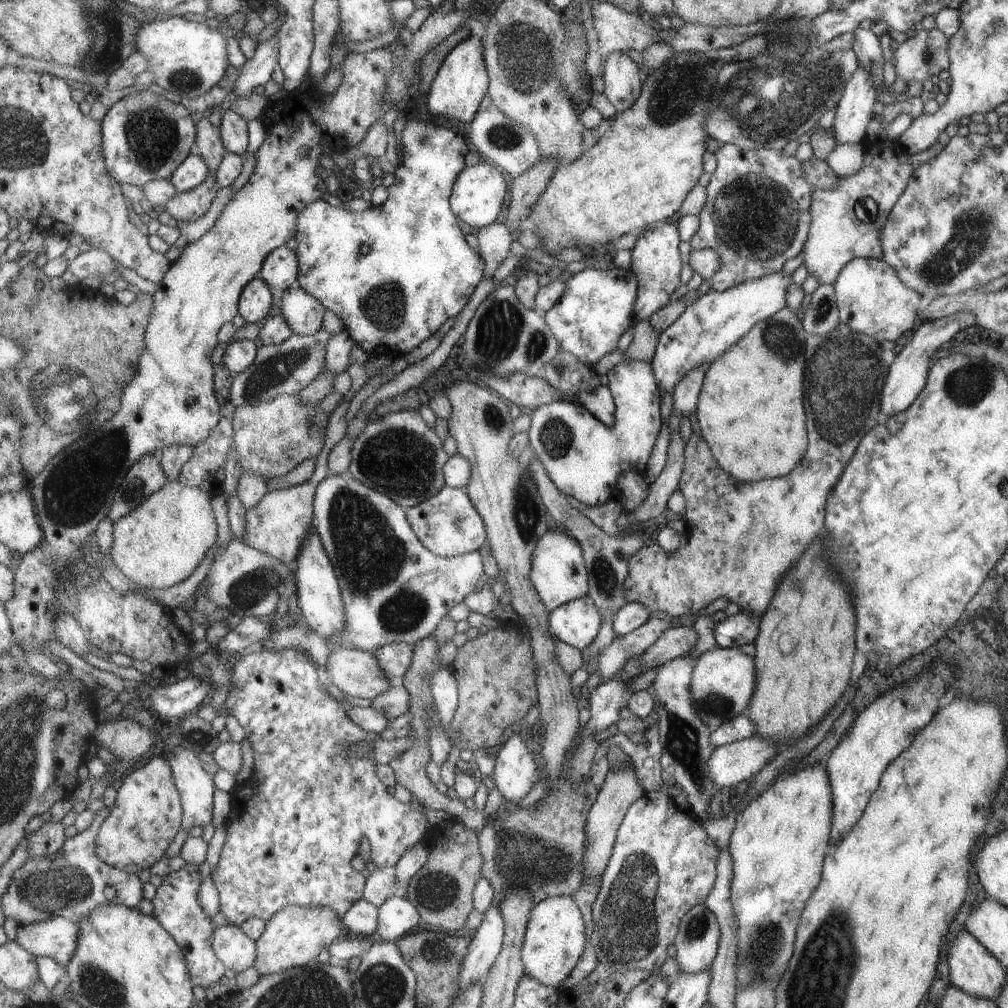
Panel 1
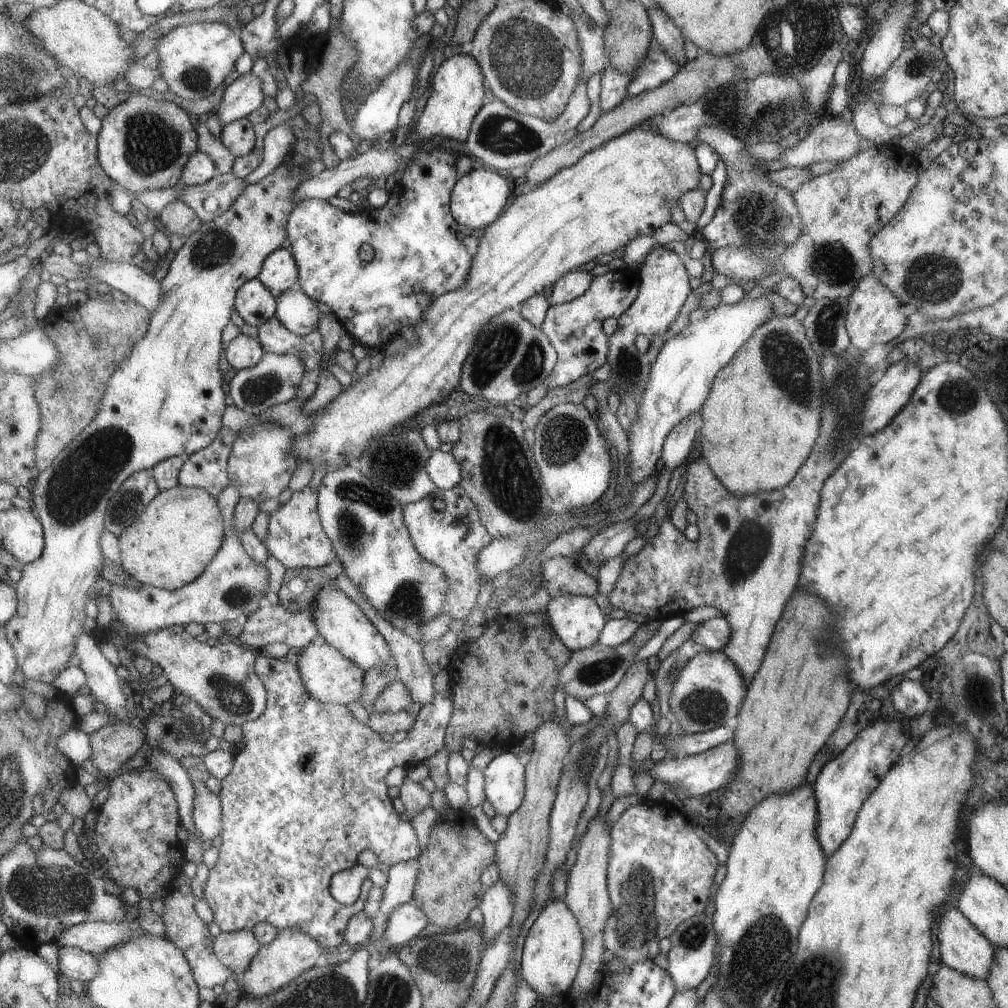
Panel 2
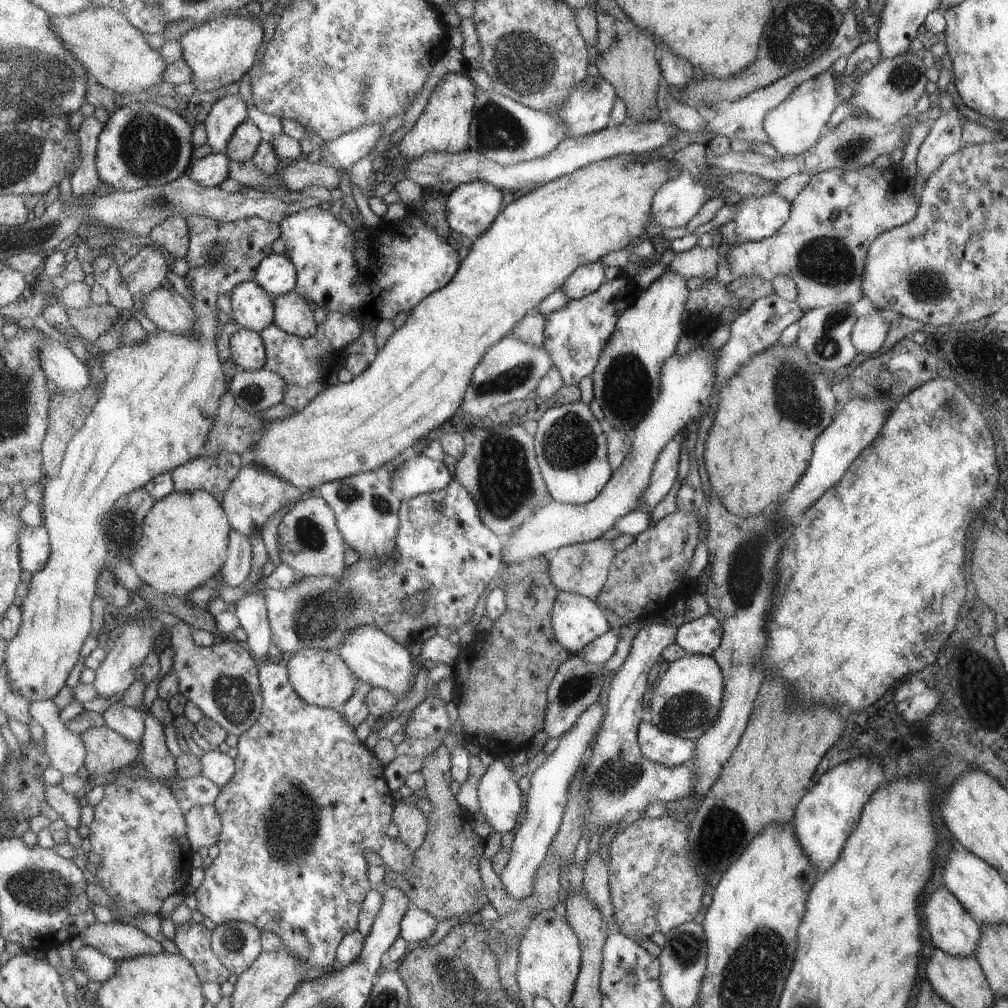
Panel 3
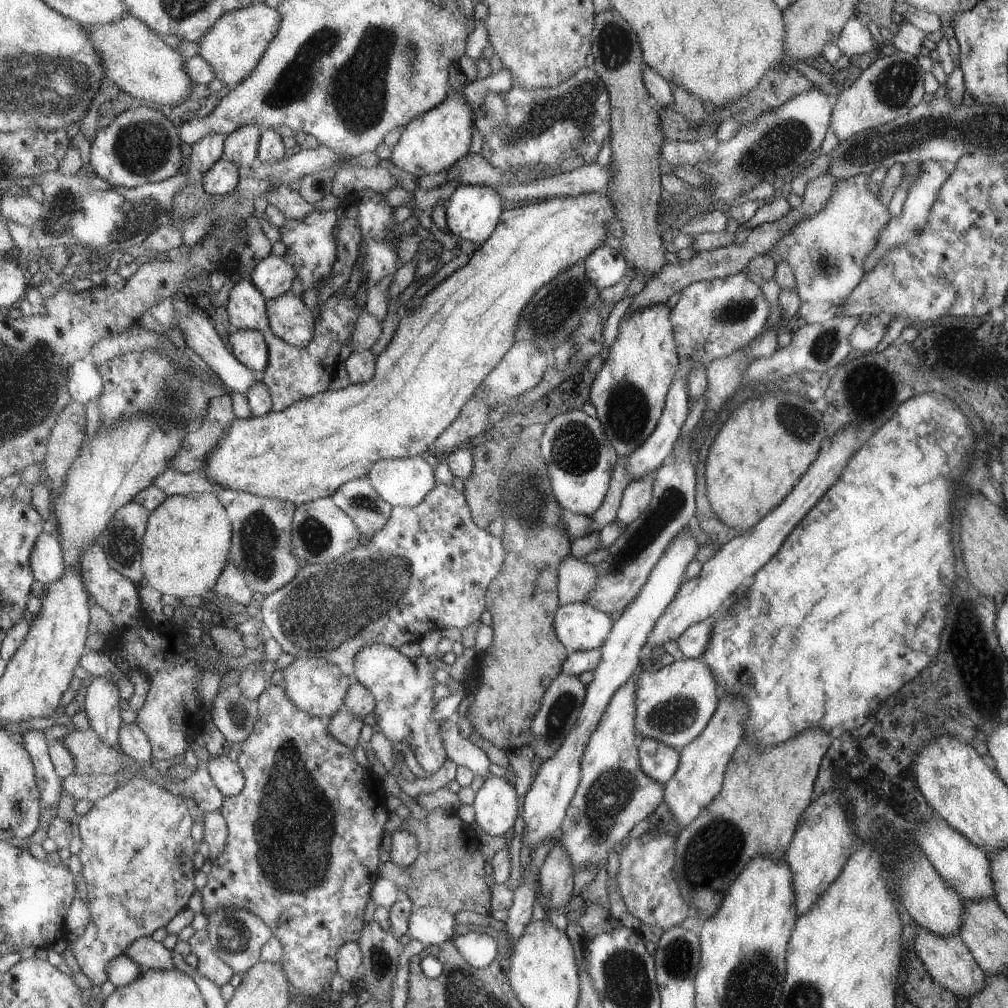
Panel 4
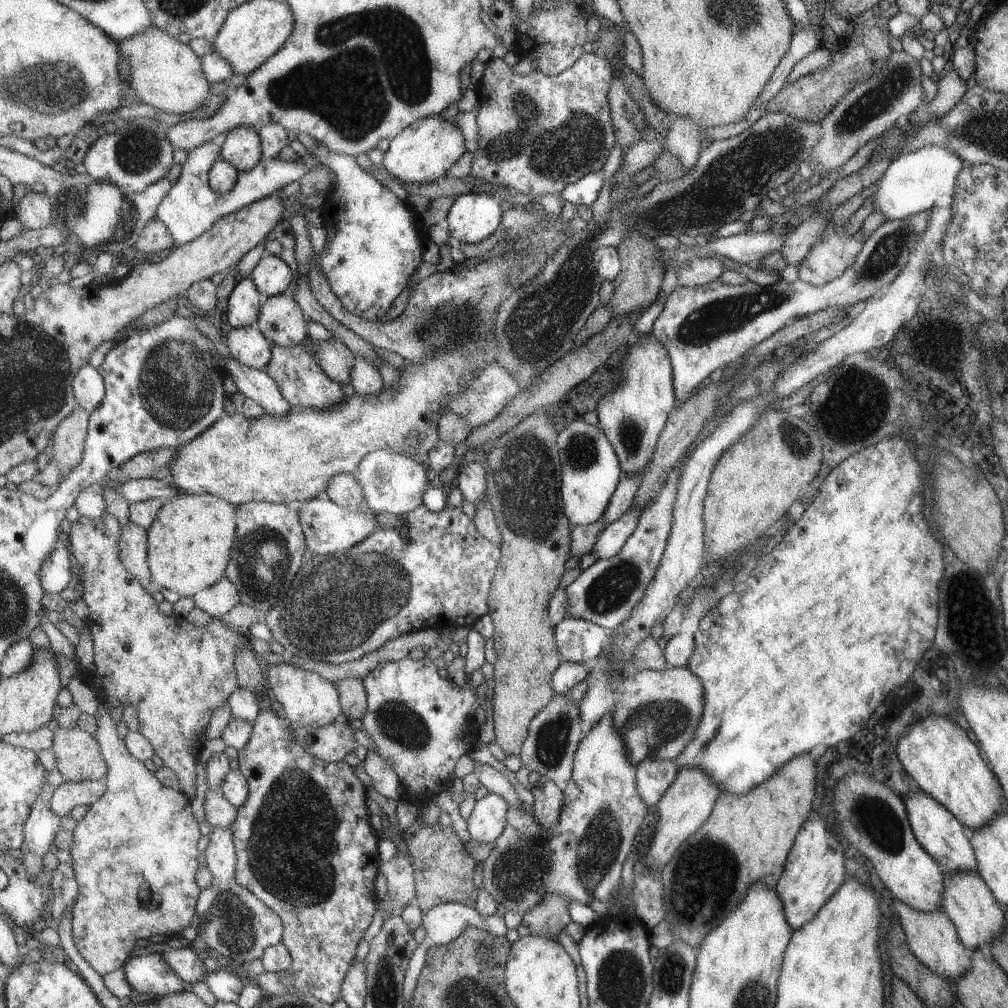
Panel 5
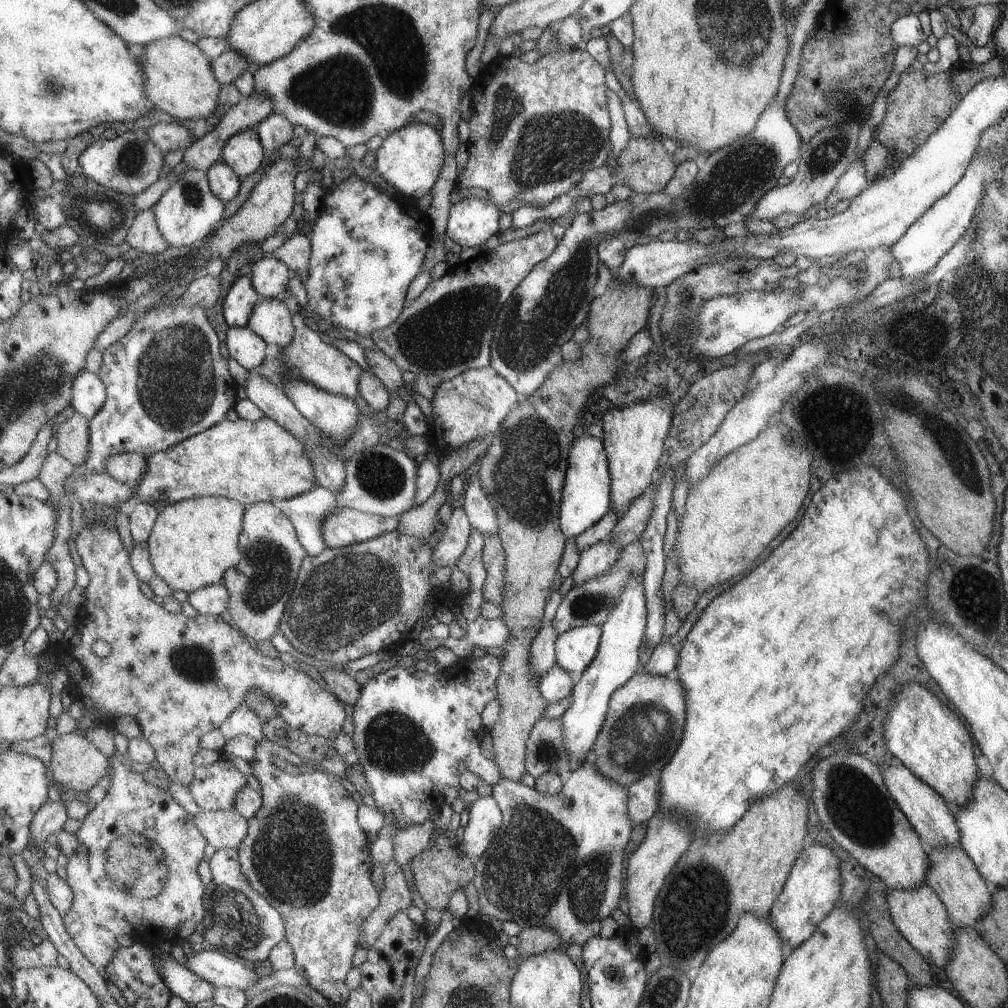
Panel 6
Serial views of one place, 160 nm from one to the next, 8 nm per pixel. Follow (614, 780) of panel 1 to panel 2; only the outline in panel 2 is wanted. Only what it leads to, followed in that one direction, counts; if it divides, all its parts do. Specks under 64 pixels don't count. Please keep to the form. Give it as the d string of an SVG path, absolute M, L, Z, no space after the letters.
M599 812L588 824L588 829L581 839L578 856L569 872L567 894L564 902L575 914L584 936L584 956L580 972L570 990L573 996L589 996L598 987L601 968L607 962L607 944L605 944L605 928L613 917L613 904L608 892L609 852L611 852L611 830L613 824L607 820L608 812Z

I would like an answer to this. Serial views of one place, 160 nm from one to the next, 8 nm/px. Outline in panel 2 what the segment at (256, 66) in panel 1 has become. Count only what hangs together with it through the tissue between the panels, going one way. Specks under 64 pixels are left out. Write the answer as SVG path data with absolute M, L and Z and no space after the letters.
M252 71L242 74L227 88L216 113L221 126L234 123L237 119L249 116L257 108L262 108L263 100L265 100L263 80Z

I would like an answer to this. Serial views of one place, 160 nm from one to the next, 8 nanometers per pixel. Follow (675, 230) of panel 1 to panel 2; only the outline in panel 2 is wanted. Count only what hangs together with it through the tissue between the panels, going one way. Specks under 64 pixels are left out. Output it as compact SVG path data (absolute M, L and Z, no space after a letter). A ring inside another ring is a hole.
M656 243L644 263L638 268L640 274L640 295L632 308L618 319L618 329L610 336L609 362L611 362L611 377L619 378L619 384L629 382L636 387L636 399L641 402L645 388L650 380L654 361L658 358L669 337L665 334L669 324L677 318L681 304L691 292L689 276L681 264L684 256L669 250L667 245ZM639 335L646 335L650 345L646 352L641 352L637 346Z

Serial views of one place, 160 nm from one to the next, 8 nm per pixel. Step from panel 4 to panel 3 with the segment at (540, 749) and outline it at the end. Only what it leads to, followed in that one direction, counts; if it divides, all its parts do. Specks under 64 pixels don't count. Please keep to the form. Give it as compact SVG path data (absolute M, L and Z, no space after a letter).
M579 653L572 654L571 658L559 667L556 678L548 688L548 712L544 730L551 744L556 742L557 736L568 733L593 703L603 700L615 675L615 672L604 673L603 665L587 662Z

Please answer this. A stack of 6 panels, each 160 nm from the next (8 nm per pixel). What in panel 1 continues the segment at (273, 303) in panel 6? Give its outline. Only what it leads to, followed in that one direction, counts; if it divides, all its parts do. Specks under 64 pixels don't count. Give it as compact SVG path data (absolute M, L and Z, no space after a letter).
M298 286L287 289L280 304L288 323L300 335L319 332L323 328L327 309L316 296Z

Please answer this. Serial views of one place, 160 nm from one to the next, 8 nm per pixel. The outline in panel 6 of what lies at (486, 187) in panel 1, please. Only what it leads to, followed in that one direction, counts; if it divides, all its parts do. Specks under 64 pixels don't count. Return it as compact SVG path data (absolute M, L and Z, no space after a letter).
M464 198L452 205L446 236L462 248L479 248L500 231L501 214L490 198Z

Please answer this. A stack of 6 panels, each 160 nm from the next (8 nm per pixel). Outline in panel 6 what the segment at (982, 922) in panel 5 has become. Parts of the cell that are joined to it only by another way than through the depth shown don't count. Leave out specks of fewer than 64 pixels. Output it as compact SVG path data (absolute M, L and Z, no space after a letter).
M961 847L942 849L927 848L929 872L926 873L927 886L936 892L944 903L949 920L954 929L973 926L991 908L992 892L984 877L977 872L976 864Z

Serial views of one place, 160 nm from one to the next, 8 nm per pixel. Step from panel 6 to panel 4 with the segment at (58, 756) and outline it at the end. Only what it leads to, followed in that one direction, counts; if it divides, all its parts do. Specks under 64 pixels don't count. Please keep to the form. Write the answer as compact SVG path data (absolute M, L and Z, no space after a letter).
M93 728L75 729L63 738L77 761L79 775L115 774L124 766L124 756L119 749L109 745Z

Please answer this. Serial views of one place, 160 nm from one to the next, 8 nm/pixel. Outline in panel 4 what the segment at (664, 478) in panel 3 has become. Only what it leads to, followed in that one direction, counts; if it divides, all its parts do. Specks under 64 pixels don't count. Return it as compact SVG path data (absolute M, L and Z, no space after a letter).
M657 469L643 478L635 479L624 490L624 497L618 510L617 521L626 528L649 508L654 497Z

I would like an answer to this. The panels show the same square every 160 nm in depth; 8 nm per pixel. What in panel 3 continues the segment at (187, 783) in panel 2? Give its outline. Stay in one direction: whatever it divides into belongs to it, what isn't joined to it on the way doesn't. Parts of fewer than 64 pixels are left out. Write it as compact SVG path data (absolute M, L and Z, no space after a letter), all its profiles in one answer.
M146 712L146 729L142 738L142 764L159 779L173 781L177 778L176 758L167 748L165 728L157 716Z

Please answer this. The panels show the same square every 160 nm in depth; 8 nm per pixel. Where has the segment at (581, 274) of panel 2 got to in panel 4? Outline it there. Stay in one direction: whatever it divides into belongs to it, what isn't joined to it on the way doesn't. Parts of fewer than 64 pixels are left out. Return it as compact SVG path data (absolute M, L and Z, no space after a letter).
M599 247L583 262L586 275L598 288L598 292L615 286L624 280L627 272L626 256L614 247Z

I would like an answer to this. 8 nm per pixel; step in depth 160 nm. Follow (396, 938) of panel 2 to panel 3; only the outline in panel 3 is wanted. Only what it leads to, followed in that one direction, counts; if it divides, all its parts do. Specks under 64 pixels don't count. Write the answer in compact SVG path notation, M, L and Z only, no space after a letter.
M412 906L403 917L401 937L409 946L424 944L423 940L427 940L437 930L439 921L431 913Z

